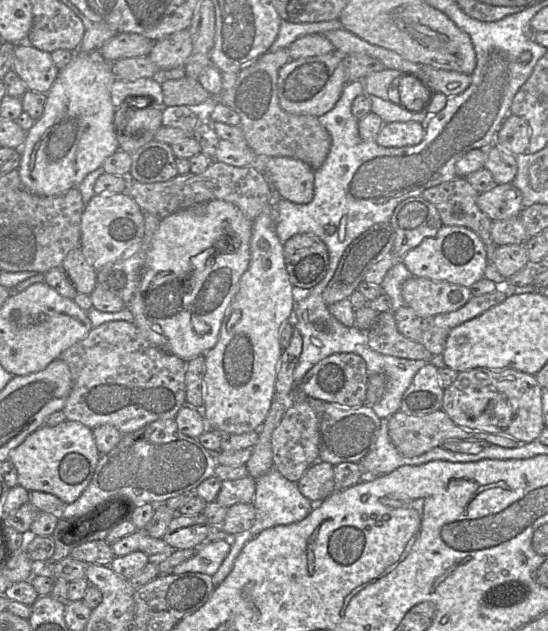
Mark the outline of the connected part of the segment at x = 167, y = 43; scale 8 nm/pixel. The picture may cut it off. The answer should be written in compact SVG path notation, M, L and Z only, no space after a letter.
M189 29L177 31L158 41L154 41L148 54L159 70L183 66L193 49Z

